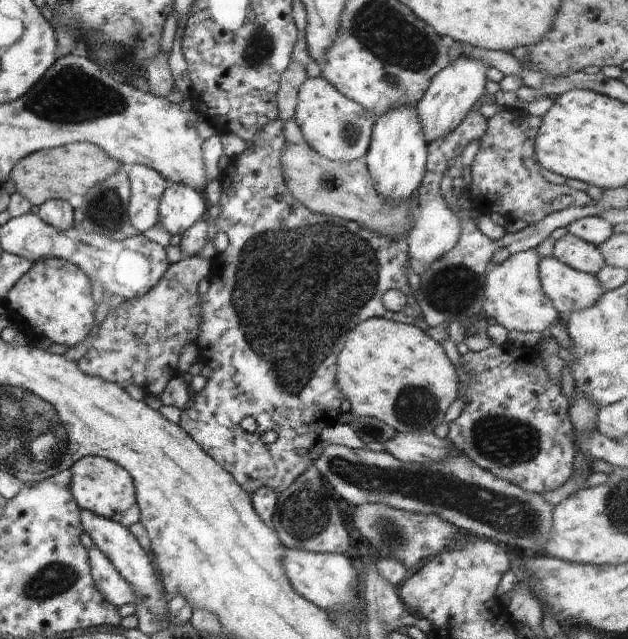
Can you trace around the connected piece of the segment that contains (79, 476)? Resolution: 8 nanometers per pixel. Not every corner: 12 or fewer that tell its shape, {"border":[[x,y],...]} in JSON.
{"border":[[86,456],[70,469],[82,511],[124,527],[140,521],[130,474]]}

